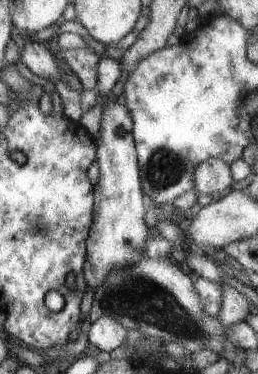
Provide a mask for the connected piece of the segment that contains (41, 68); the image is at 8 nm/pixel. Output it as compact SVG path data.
M38 39L27 42L23 49L24 63L39 77L60 79L61 67L57 63L57 58L53 57L53 52Z

